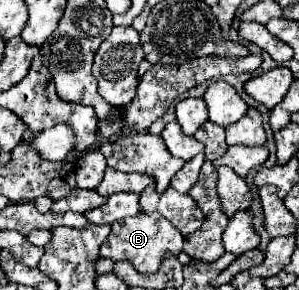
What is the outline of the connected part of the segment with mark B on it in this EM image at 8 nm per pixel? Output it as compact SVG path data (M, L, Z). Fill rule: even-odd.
M142 212L138 216L124 218L124 220L118 220L112 224L112 232L104 240L104 244L100 248L100 256L110 258L114 262L130 260L138 272L152 274L160 266L164 252L172 252L172 254L182 252L182 242L184 242L182 234L176 232L176 228L172 228L172 224L168 224L168 220L164 220L160 214L156 214L156 212L144 214Z

